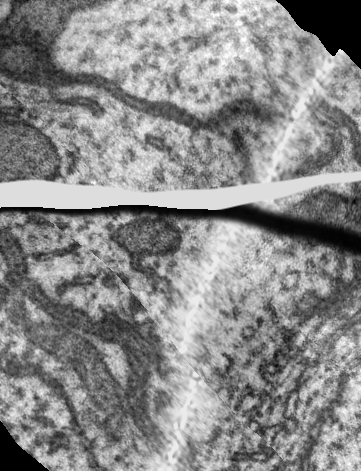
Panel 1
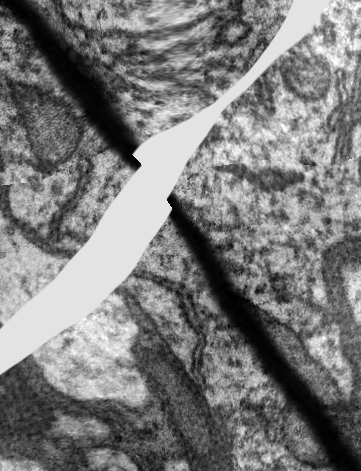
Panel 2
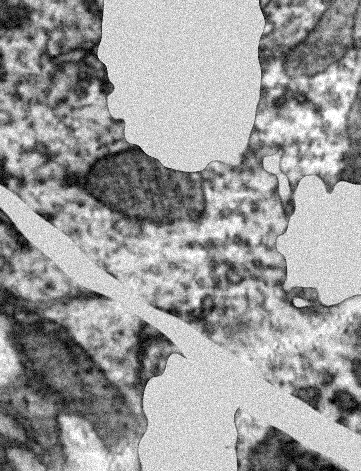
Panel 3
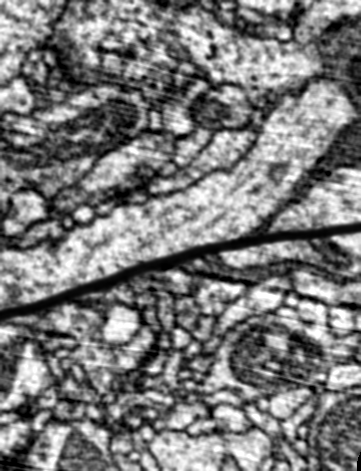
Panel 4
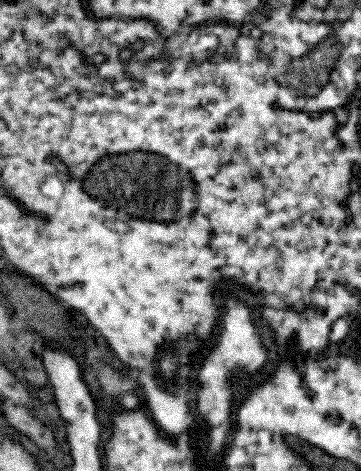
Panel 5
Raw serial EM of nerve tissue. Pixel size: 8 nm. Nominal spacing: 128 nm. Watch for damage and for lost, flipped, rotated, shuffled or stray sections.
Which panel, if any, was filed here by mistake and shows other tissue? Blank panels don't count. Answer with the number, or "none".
4

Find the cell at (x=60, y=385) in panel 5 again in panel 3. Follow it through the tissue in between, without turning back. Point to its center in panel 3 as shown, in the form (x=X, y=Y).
(x=85, y=455)

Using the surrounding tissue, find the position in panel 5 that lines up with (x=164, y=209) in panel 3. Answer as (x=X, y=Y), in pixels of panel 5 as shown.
(x=164, y=215)

